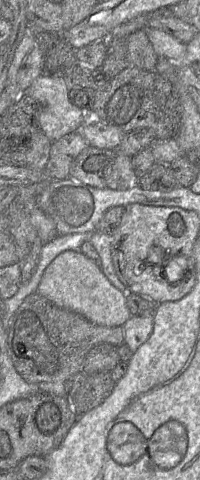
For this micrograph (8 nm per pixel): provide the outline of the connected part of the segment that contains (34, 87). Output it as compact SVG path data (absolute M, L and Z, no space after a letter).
M41 74L26 90L39 103L39 129L52 142L74 132L87 119L87 113L70 102L69 89L66 78Z

